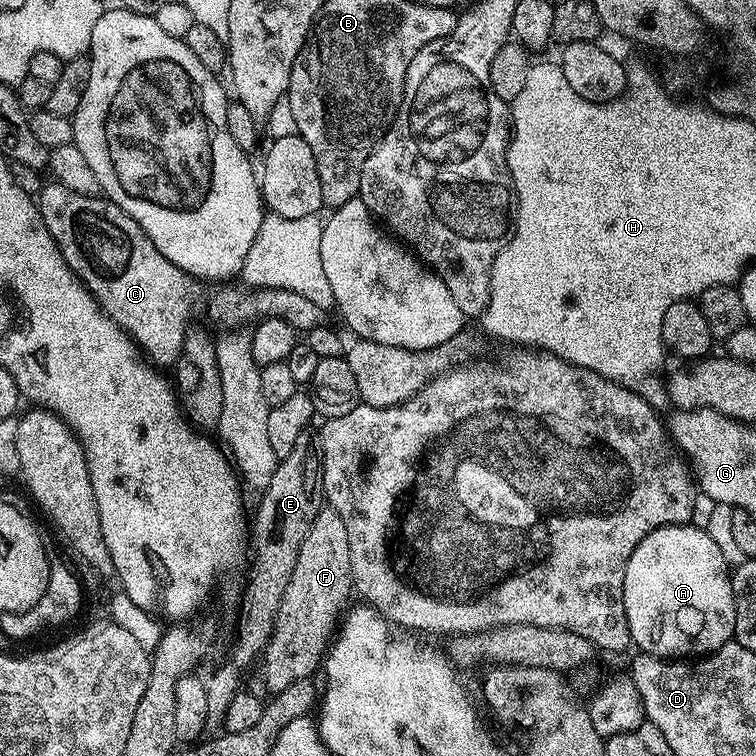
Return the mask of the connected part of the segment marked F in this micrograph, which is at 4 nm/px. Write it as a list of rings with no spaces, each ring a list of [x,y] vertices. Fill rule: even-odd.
[[[325,506],[314,522],[310,522],[306,538],[302,538],[298,562],[294,562],[294,574],[290,574],[286,594],[282,594],[282,602],[278,606],[272,637],[262,653],[264,680],[268,683],[269,693],[275,694],[286,690],[286,686],[294,682],[308,680],[315,668],[317,671],[337,627],[340,610],[353,592],[346,522],[342,522],[342,514],[338,514],[338,510]]]

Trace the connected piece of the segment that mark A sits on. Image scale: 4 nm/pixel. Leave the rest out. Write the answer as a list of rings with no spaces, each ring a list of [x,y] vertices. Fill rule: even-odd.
[[[688,524],[659,528],[638,542],[634,554],[630,554],[630,562],[626,562],[624,605],[633,645],[650,656],[703,658],[733,639],[736,631],[730,566],[722,558],[722,550],[718,550],[718,545],[707,530]]]

